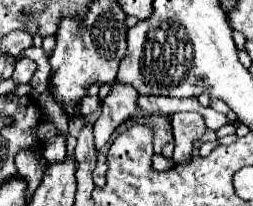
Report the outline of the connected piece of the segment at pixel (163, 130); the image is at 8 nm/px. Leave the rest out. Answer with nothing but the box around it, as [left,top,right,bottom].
[137,116,173,154]

